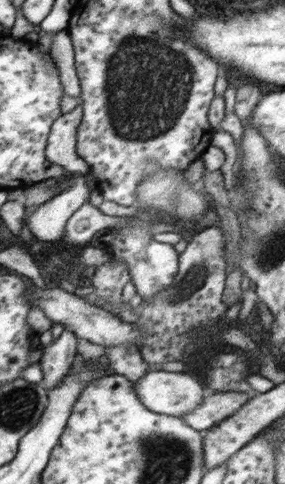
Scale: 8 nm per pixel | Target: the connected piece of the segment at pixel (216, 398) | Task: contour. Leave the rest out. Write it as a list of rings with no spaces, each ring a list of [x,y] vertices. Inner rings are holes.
[[[226,392],[213,393],[210,398],[202,401],[192,413],[186,413],[181,419],[190,426],[206,432],[210,427],[224,421],[235,413],[250,399],[247,393]]]

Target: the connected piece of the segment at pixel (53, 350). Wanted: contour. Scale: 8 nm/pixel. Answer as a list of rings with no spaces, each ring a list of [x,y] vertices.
[[[64,329],[54,343],[44,348],[39,363],[43,372],[42,385],[46,390],[56,388],[70,374],[77,354],[77,342],[76,334]]]

